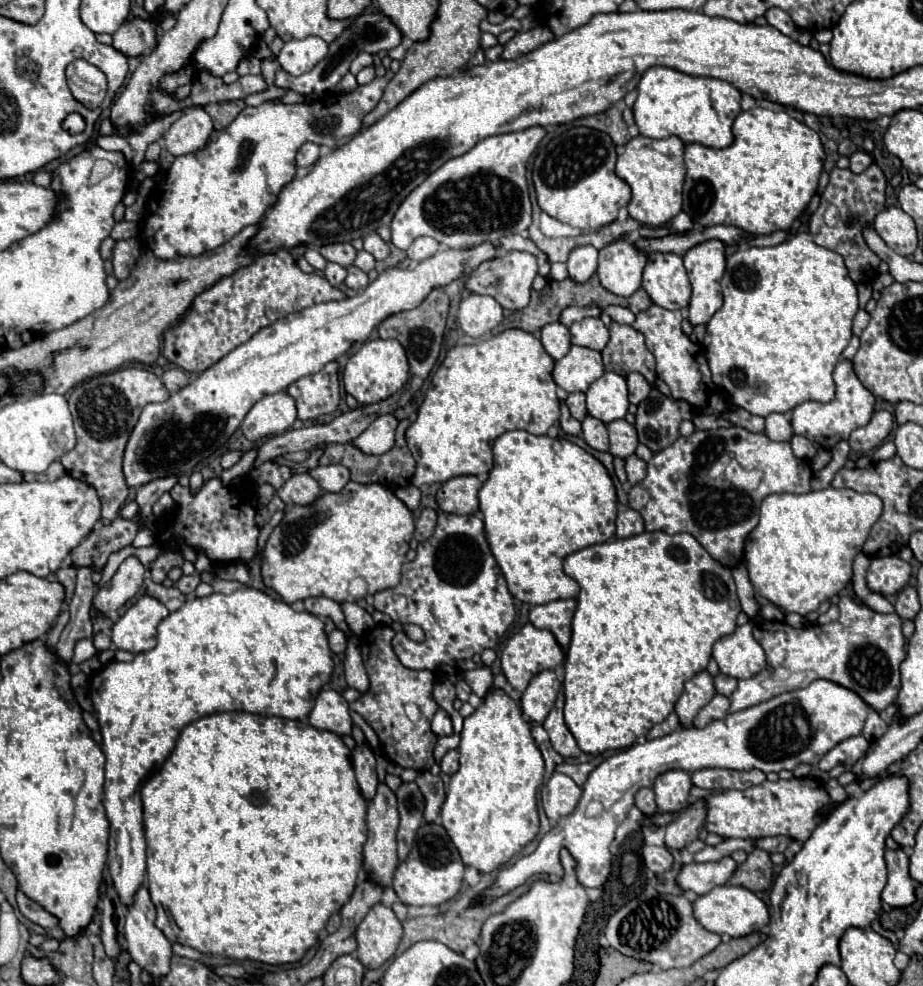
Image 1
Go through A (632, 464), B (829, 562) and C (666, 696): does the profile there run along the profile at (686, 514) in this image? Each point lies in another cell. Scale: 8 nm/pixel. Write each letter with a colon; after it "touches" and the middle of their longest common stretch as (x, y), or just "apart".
A: touches (642, 478)
B: touches (750, 532)
C: touches (694, 539)

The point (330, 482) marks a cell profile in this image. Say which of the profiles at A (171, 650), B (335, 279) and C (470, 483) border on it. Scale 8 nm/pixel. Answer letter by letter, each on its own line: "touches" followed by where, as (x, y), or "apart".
A: apart
B: apart
C: apart

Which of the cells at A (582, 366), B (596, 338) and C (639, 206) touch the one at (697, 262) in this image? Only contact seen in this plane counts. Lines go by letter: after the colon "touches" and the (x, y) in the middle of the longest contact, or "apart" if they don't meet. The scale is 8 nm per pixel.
A: apart
B: apart
C: apart

